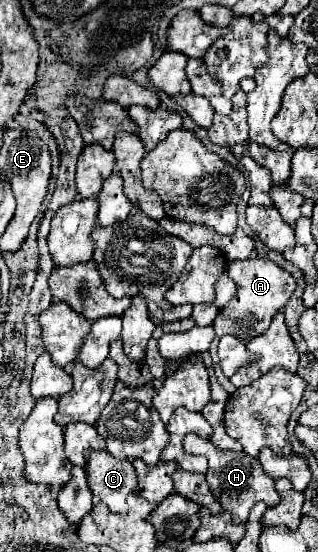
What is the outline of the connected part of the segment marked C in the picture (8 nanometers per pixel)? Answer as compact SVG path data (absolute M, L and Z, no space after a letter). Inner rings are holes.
M106 449L86 453L88 485L96 499L104 501L112 513L126 513L126 497L136 489L136 473L128 459L116 459Z

